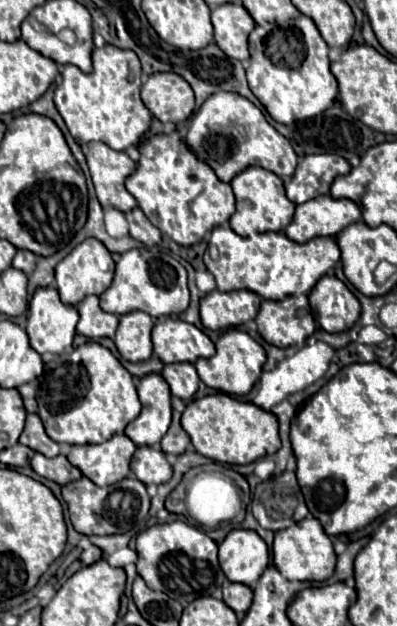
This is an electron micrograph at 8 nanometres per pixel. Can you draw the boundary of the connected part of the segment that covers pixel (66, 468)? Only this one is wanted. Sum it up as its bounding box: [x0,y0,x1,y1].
[32,453,82,485]

